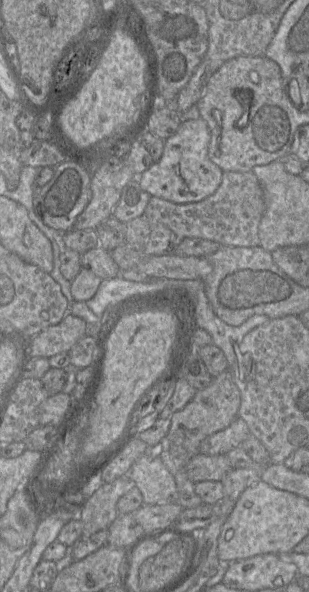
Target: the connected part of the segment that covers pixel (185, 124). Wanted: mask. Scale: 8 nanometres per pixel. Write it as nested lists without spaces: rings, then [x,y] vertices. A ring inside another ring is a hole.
[[[200,117],[181,122],[176,133],[164,141],[164,150],[158,162],[137,176],[140,187],[151,197],[175,204],[194,203],[215,193],[222,181],[223,171],[208,157],[210,131]]]

